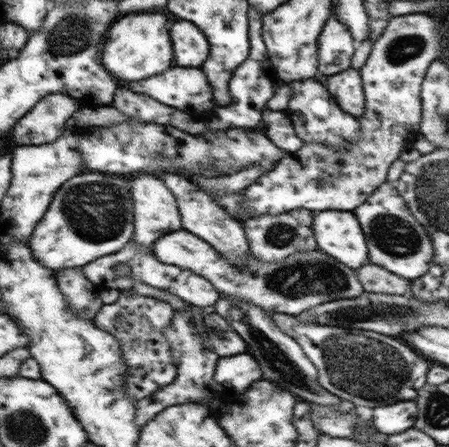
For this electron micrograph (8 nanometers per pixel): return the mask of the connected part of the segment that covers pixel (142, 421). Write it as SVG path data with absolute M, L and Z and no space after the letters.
M187 304L185 311L175 311L171 323L163 329L163 334L169 340L172 348L174 363L179 365L179 377L175 377L175 380L170 385L159 389L156 393L137 400L136 423L139 429L145 426L153 417L156 417L157 413L169 407L169 405L197 402L219 392L213 384L216 364L219 358L214 351L211 351L210 341L203 339L203 337L199 339L191 331L189 323L191 323L191 315L193 315L191 311L193 311L193 308L193 306Z

